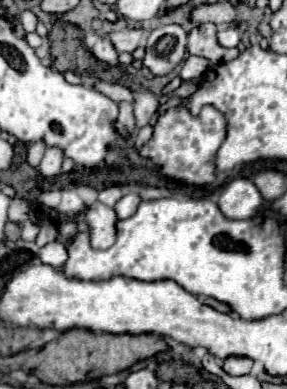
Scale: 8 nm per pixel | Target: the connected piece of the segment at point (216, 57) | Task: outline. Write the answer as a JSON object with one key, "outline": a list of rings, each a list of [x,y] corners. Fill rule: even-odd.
{"outline":[[[200,24],[196,26],[190,36],[188,36],[188,52],[194,56],[200,56],[210,60],[212,64],[222,64],[230,62],[239,55],[239,50],[235,48],[224,48],[216,40],[216,26],[214,24]]]}

